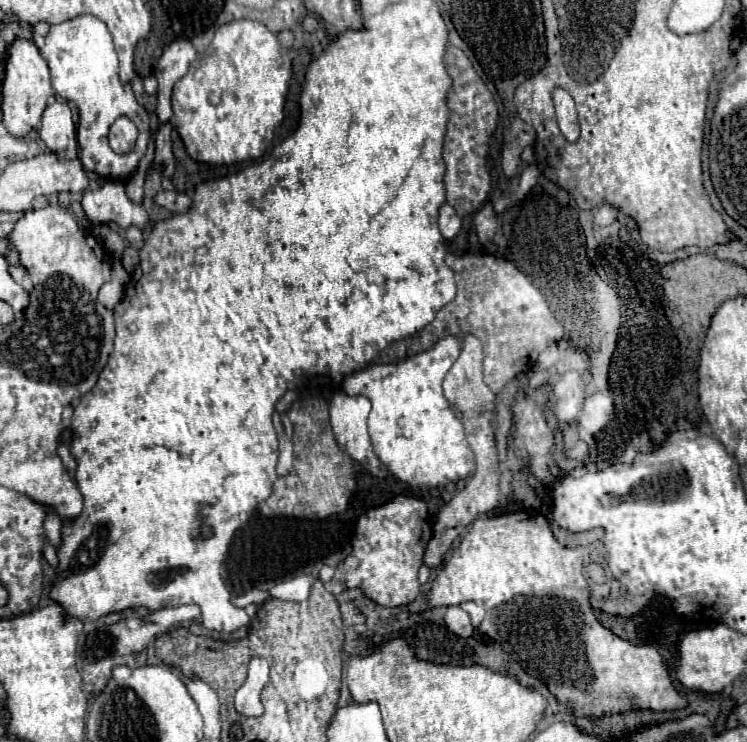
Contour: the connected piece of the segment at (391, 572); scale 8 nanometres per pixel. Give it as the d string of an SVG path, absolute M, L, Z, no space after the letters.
M397 496L395 500L369 510L357 520L353 552L337 566L329 586L337 596L349 588L361 588L379 606L403 606L417 598L421 586L417 570L423 564L425 546L431 540L427 506L423 500Z

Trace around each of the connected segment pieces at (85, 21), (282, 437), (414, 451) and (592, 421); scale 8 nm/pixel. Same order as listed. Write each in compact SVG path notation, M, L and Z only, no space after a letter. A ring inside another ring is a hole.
M83 14L51 26L49 34L45 36L45 46L41 48L41 56L47 60L51 70L51 84L55 92L79 106L79 128L77 140L81 148L81 162L89 172L97 172L111 180L125 180L137 168L139 158L147 152L147 142L151 138L149 130L149 116L145 108L141 108L133 96L131 86L123 86L117 76L117 54L113 46L113 38L109 28L103 20ZM127 116L139 128L139 138L131 154L119 156L107 144L109 126L119 118Z
M275 412L275 416L273 416L273 424L275 424L277 436L279 436L279 462L277 462L277 474L279 474L279 476L287 476L289 470L293 468L293 444L291 444L291 438L285 434L283 424L281 424L277 412Z
M447 336L439 340L431 350L425 350L413 358L407 358L401 364L373 364L357 374L347 376L343 382L343 390L349 396L363 394L373 404L369 414L369 436L371 436L377 458L387 466L391 474L395 474L401 482L413 488L445 486L449 482L457 482L465 478L475 470L475 458L467 444L463 424L453 416L441 388L441 382L445 374L451 370L451 366L455 364L455 360L459 358L461 348L463 348L461 336Z
M595 392L583 400L579 424L589 432L599 432L613 416L613 400L609 392Z

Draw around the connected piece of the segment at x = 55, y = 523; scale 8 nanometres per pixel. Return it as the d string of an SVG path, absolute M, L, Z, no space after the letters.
M51 512L49 518L45 520L45 532L47 532L49 542L55 548L61 548L61 520L59 520L59 516L55 512Z

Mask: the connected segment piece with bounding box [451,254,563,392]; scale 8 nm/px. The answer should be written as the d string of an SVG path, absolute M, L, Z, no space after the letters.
M463 254L451 268L457 282L457 296L451 304L453 318L457 316L463 332L483 342L485 382L499 392L513 376L529 370L539 352L563 338L563 324L549 310L545 296L513 262L489 254Z

